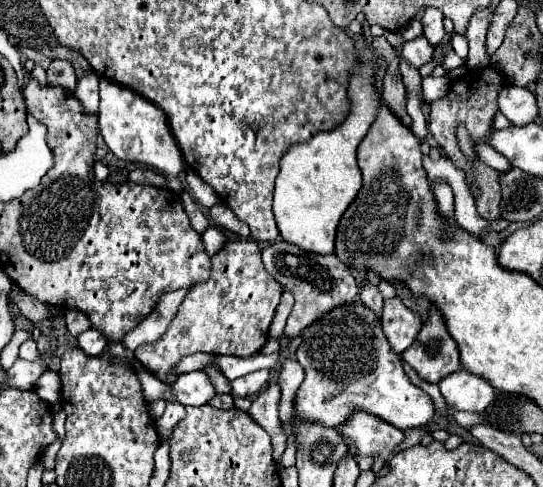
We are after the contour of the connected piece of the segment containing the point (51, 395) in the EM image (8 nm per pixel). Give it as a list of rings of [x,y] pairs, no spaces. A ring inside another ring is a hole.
[[[54,370],[44,372],[38,378],[38,382],[36,382],[36,390],[46,402],[50,402],[50,404],[58,402],[60,400],[60,378],[58,378],[58,372],[54,372]]]

